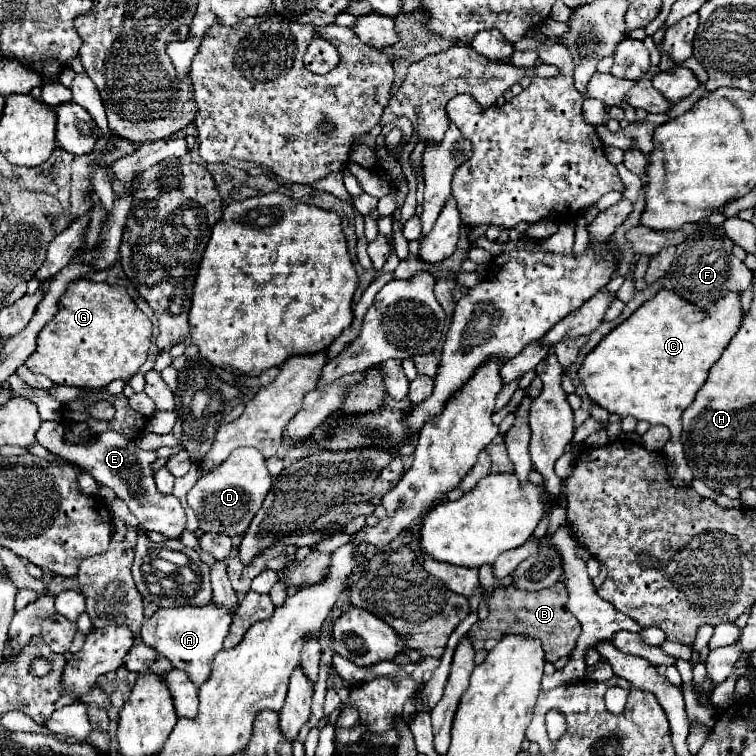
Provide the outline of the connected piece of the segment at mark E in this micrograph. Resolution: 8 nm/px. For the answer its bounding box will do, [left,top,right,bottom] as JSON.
[36,422,186,538]

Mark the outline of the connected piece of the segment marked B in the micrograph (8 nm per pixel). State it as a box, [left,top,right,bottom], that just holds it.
[470,582,582,662]

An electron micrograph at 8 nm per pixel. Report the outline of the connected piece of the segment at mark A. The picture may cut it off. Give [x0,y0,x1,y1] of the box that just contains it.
[142,602,232,686]

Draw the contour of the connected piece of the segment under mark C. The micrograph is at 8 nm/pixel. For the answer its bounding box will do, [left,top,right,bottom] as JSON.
[578,290,742,486]

